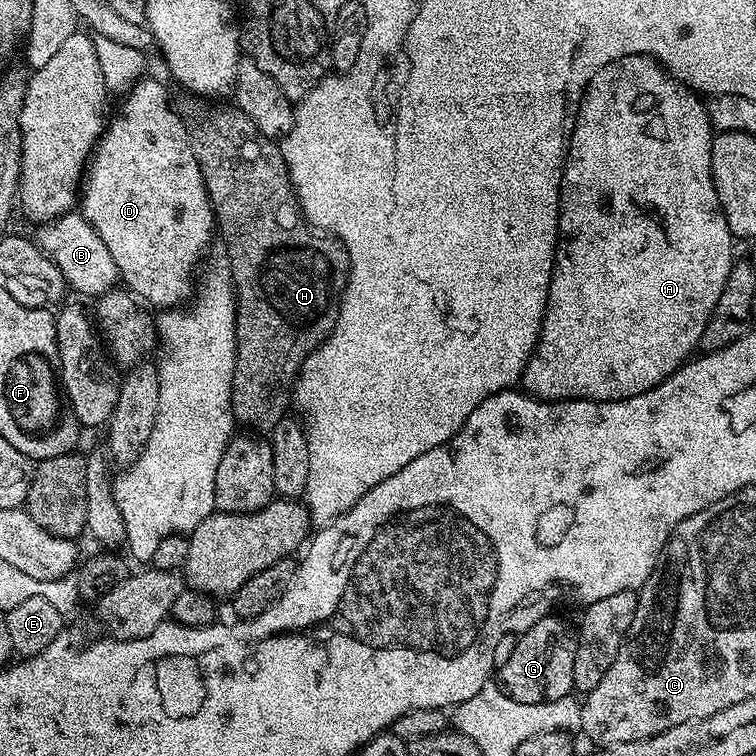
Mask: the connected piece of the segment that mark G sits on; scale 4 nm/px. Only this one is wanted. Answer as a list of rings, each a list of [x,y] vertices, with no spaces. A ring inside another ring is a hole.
[[[544,616],[536,620],[516,640],[512,653],[503,657],[498,668],[498,683],[514,702],[541,704],[558,702],[558,698],[573,695],[574,654],[577,633],[564,620],[556,616]]]

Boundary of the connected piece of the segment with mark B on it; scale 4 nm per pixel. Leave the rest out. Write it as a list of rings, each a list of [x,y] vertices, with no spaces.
[[[79,211],[67,212],[65,216],[41,223],[37,228],[40,229],[34,234],[35,242],[56,263],[58,270],[62,270],[64,280],[73,293],[99,298],[117,287],[121,274],[114,258],[110,256],[110,250],[106,250],[106,242],[98,238],[94,226],[90,226]]]

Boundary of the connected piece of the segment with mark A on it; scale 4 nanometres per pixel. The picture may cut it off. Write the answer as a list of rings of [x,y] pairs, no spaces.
[[[623,56],[602,66],[602,70],[594,74],[580,101],[576,126],[568,138],[564,173],[560,179],[560,235],[556,245],[556,261],[548,287],[540,338],[522,377],[523,387],[531,395],[541,400],[625,400],[661,384],[697,351],[702,330],[706,330],[706,322],[714,306],[718,306],[718,298],[722,298],[726,278],[730,278],[734,263],[734,237],[726,222],[726,214],[722,214],[718,194],[714,192],[710,166],[713,135],[705,101],[688,85],[675,80],[672,73],[657,64],[651,56]]]

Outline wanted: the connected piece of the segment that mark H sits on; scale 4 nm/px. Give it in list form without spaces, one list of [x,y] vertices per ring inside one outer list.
[[[191,94],[183,97],[185,100],[176,100],[174,107],[184,120],[184,125],[188,131],[190,142],[194,146],[194,158],[198,158],[198,166],[202,170],[204,185],[208,191],[208,197],[212,203],[215,223],[218,225],[218,232],[224,235],[224,240],[228,243],[228,261],[226,267],[232,273],[232,286],[236,289],[236,369],[232,379],[232,415],[237,425],[245,424],[245,429],[255,430],[257,433],[267,433],[282,417],[289,415],[290,405],[294,400],[294,389],[296,378],[300,374],[300,367],[304,365],[304,360],[311,352],[328,337],[336,319],[340,313],[341,297],[344,295],[344,288],[348,284],[348,255],[344,249],[344,244],[335,236],[321,234],[313,230],[308,221],[304,219],[304,214],[296,203],[296,192],[292,188],[292,179],[286,166],[286,158],[280,153],[280,144],[277,141],[266,138],[246,118],[246,114],[239,110],[227,112],[224,108],[207,108],[203,99]]]

